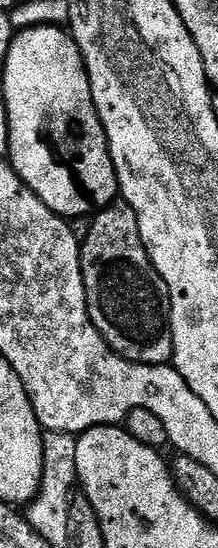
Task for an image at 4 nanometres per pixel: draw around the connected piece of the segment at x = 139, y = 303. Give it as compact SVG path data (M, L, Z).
M117 200L91 219L88 235L83 235L80 244L80 267L86 288L88 315L106 340L106 344L127 362L140 362L143 366L163 366L172 360L172 327L170 325L170 296L162 276L152 266L150 256L142 244L138 232L138 216L128 203Z

